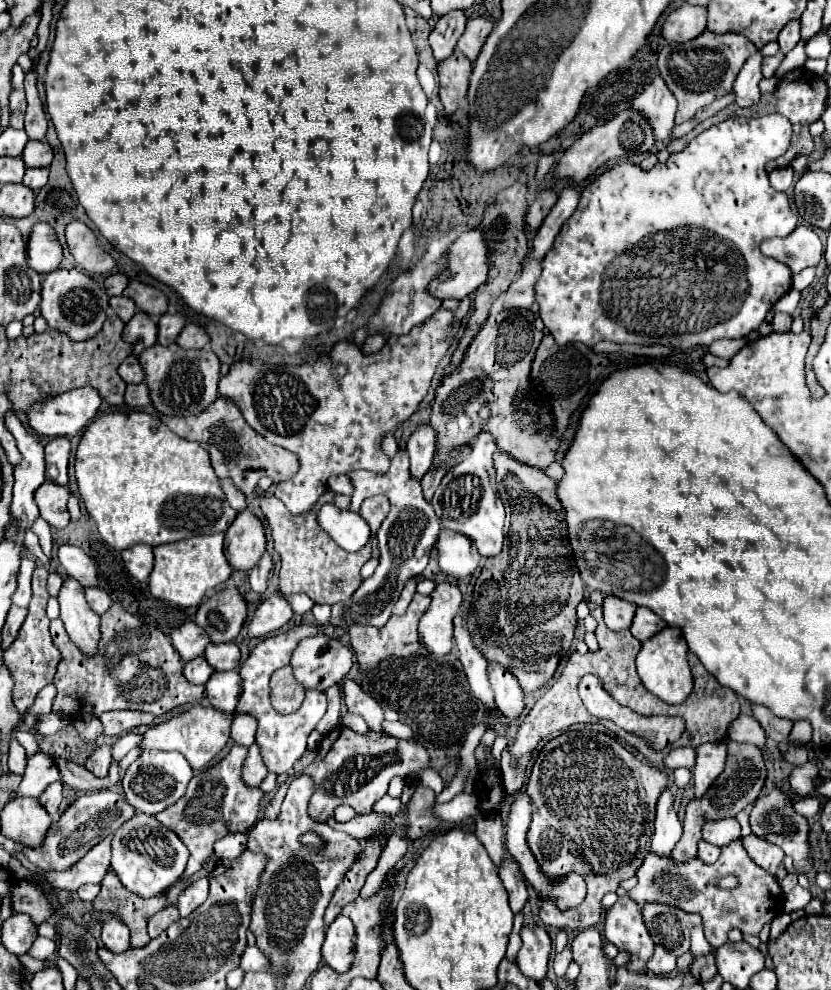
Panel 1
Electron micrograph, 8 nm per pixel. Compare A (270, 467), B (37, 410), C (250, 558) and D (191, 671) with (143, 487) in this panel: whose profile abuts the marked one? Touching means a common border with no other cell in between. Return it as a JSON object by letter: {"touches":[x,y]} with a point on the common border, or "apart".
{"A":{"touches":[194,442]},"B":{"touches":[90,421]},"C":{"touches":[232,521]},"D":"apart"}

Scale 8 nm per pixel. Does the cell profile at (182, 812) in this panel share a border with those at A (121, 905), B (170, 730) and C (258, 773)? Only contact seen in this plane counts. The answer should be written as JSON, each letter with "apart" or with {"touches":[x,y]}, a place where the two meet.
{"A":{"touches":[199,870]},"B":{"touches":[201,770]},"C":{"touches":[241,773]}}

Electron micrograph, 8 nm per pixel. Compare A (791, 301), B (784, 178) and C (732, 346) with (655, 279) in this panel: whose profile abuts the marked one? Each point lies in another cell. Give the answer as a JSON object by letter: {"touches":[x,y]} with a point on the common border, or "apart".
{"A":{"touches":[781,298]},"B":{"touches":[773,187]},"C":{"touches":[726,338]}}

